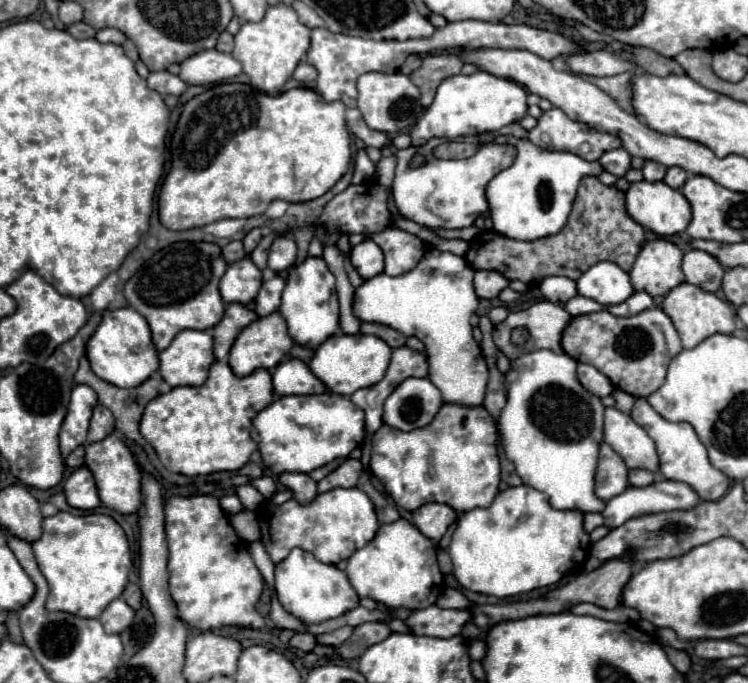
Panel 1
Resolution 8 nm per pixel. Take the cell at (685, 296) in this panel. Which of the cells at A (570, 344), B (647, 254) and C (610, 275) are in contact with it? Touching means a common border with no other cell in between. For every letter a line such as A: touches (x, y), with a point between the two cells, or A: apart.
A: touches (673, 326)
B: touches (673, 288)
C: apart

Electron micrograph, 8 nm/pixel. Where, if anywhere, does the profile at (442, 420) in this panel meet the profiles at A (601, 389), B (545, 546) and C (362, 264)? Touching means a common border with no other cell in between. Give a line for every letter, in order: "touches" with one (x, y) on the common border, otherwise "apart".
A: apart
B: touches (474, 508)
C: apart

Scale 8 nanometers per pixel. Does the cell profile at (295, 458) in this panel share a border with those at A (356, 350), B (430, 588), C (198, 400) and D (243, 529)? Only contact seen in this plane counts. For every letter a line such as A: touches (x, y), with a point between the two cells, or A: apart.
A: touches (337, 393)
B: apart
C: touches (253, 419)
D: apart

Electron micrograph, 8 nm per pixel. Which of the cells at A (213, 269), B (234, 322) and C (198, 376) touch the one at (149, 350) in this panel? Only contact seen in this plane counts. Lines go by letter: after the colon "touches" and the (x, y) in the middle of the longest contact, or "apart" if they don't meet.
A: touches (147, 324)
B: apart
C: touches (158, 361)

